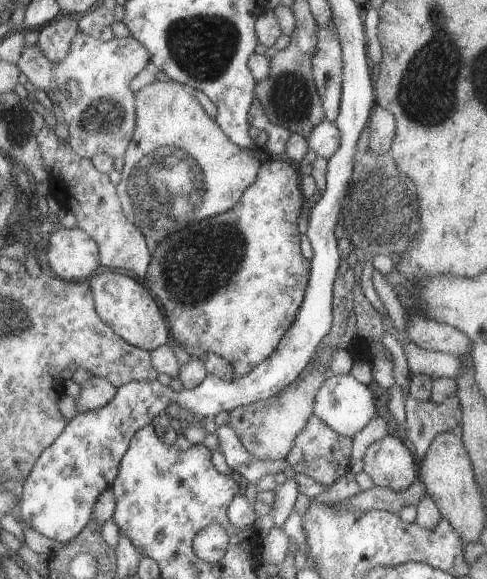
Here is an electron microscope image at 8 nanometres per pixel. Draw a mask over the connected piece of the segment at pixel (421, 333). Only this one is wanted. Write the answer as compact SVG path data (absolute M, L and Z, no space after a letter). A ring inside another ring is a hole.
M415 313L411 317L406 316L406 333L409 340L419 348L449 353L456 357L470 356L470 340L462 332L426 319L423 315Z

